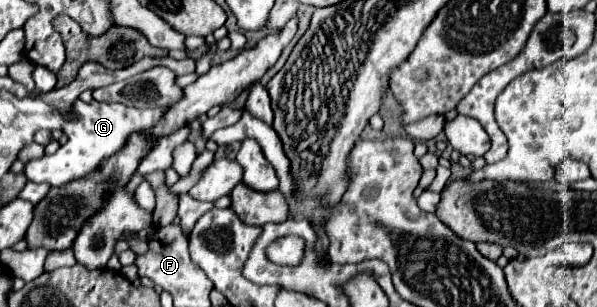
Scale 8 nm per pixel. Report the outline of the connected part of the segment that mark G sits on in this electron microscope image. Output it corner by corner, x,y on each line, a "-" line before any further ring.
76,100
72,110
76,118
68,120
63,128
63,133
68,137
66,144
60,146
52,156
42,156
26,164
26,176
32,182
48,182
52,186
64,186
68,182
94,174
106,158
114,156
128,144
130,134
146,132
158,126
158,122
168,112
168,106
140,110
140,108
126,106
126,104
106,104
106,102
96,102
96,100
86,104
82,100

